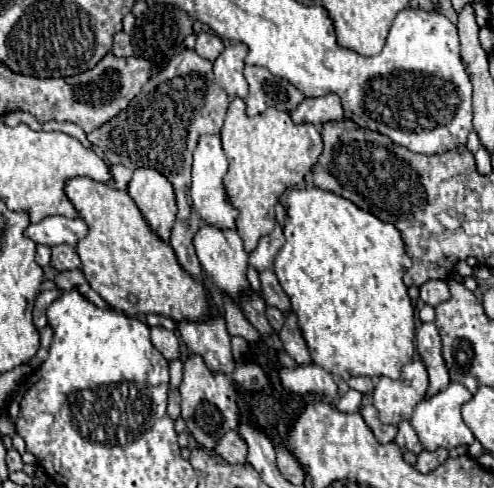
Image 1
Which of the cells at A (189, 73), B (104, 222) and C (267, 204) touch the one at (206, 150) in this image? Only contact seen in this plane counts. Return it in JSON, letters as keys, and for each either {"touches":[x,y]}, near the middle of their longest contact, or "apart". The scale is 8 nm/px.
{"A":{"touches":[191,175]},"B":"apart","C":{"touches":[224,183]}}

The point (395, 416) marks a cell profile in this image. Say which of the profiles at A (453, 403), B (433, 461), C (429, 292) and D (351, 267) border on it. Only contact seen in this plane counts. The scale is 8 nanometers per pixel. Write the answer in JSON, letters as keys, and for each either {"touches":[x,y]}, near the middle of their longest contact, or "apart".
{"A":{"touches":[414,408]},"B":"apart","C":"apart","D":{"touches":[400,372]}}

